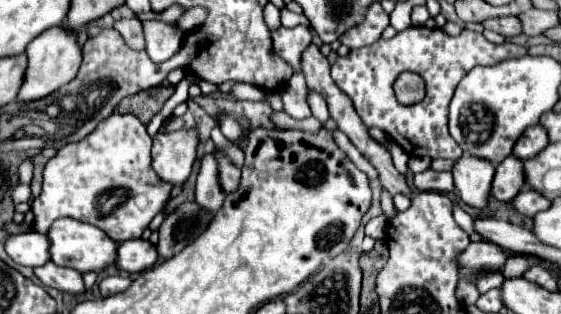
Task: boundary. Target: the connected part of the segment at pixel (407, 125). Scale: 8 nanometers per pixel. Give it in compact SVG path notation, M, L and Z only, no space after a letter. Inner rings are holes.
M410 26L390 40L378 40L338 58L332 66L332 80L350 96L358 116L368 128L380 128L410 156L456 160L462 156L462 150L452 142L448 132L448 104L456 84L474 66L492 66L504 58L520 58L524 54L524 46L512 42L492 44L480 32L472 30L462 30L460 36L452 38L440 28L428 30L426 26ZM406 70L420 74L426 82L424 100L410 106L400 104L394 94L394 82Z

